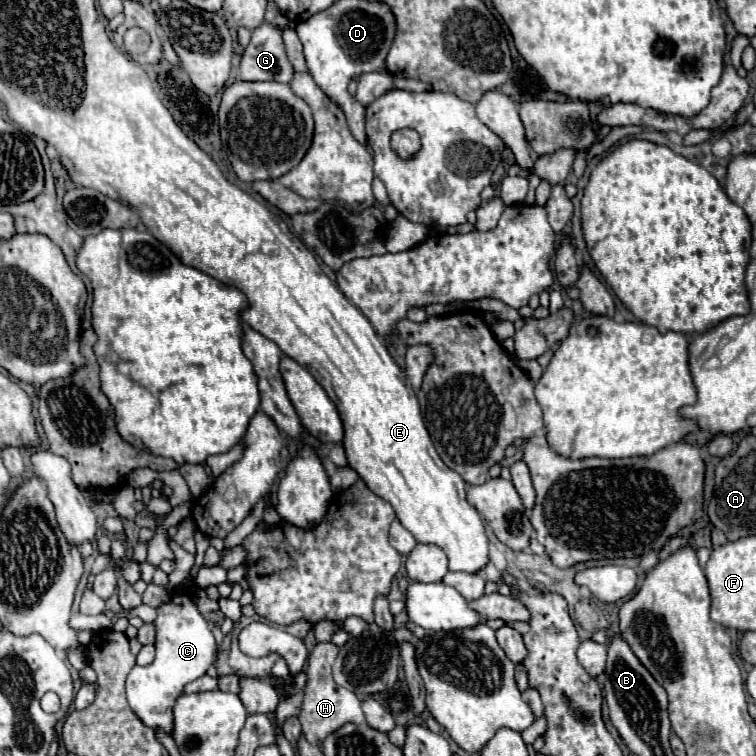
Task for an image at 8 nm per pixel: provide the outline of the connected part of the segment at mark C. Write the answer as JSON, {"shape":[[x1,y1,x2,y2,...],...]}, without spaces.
{"shape":[[174,591,170,601,158,607,156,625,156,659,146,667,134,667,126,681,126,697,132,711,140,721,154,729,172,735,174,715,172,707,176,697,182,695,184,687,198,677,202,677,216,657,216,641,200,611,194,605,194,599,188,591]]}

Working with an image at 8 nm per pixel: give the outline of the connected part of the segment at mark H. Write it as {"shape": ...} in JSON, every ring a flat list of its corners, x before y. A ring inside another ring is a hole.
{"shape":[[332,641,318,643,308,657,308,665,306,665,308,685,306,685,306,691,304,691,302,713,300,713,298,719,302,723,304,737,312,745,320,745,328,733,336,731,344,723,358,723,358,725,364,723,364,713,362,713,362,707,360,707,360,699,352,691,340,687,332,677,332,663,334,663,338,651,340,651,340,647,334,645]]}

